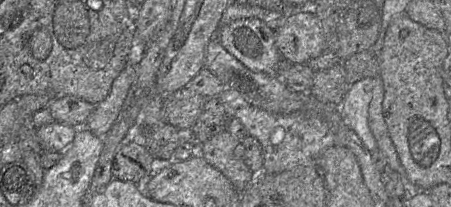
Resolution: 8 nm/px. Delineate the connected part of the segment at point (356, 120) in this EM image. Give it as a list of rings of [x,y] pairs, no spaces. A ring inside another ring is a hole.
[[[372,77],[355,82],[348,87],[339,106],[345,123],[357,134],[369,152],[379,150],[368,125],[369,104],[374,85],[375,78]]]

